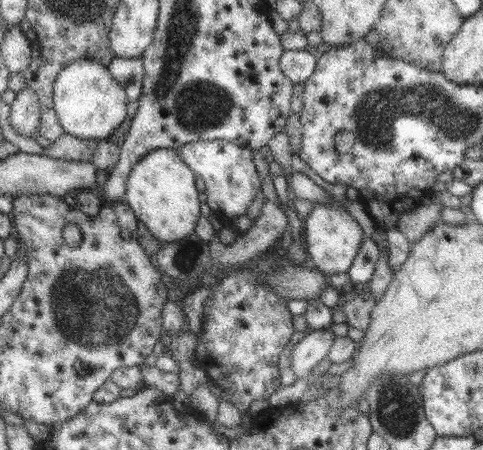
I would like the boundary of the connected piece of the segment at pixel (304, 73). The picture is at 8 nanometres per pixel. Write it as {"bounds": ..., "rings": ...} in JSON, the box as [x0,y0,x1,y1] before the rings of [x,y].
{"bounds":[279,50,320,85],"rings":[[[283,50],[279,58],[279,69],[295,85],[302,85],[313,73],[320,54],[316,51]]]}

